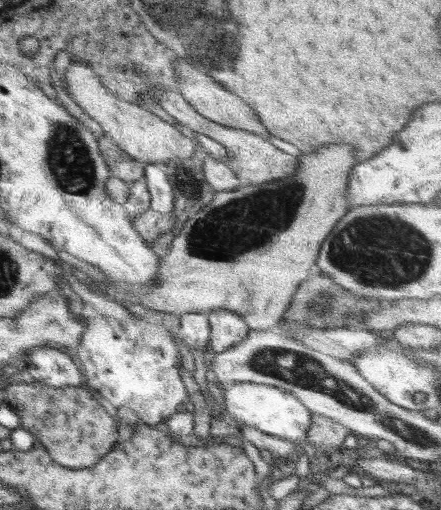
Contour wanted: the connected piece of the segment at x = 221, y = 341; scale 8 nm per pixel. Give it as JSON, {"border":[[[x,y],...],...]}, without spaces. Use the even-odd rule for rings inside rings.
{"border":[[[217,309],[205,312],[210,325],[209,347],[216,354],[241,343],[250,333],[247,323],[233,311]]]}

